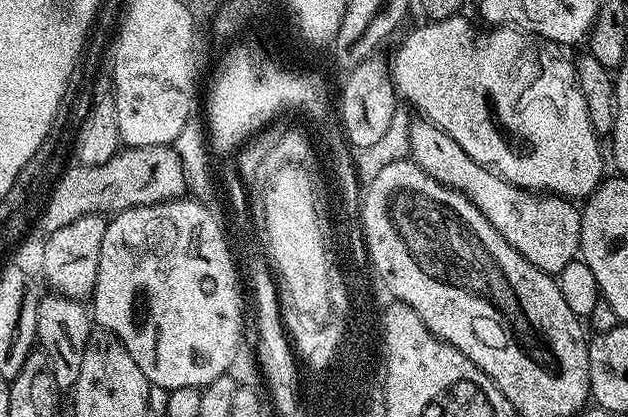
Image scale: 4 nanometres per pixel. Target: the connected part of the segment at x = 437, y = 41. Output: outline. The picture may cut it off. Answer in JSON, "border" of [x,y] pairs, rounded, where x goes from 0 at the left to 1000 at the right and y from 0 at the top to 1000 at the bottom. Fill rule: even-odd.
{"border":[[[726,38],[721,43],[701,43],[697,48],[686,48],[678,55],[682,62],[667,62],[642,103],[635,110],[635,122],[629,132],[621,132],[619,139],[619,175],[623,180],[623,197],[629,204],[631,228],[637,237],[642,235],[662,264],[662,276],[672,278],[678,290],[689,295],[696,307],[702,307],[702,317],[709,317],[721,336],[728,336],[728,345],[734,345],[734,355],[742,365],[755,388],[766,393],[772,405],[785,410],[787,417],[793,417],[795,424],[804,429],[806,436],[814,436],[820,446],[830,448],[833,456],[849,456],[854,460],[869,460],[879,470],[889,470],[892,475],[900,475],[904,480],[932,480],[938,468],[952,451],[954,439],[960,434],[963,424],[963,410],[960,410],[960,369],[963,379],[963,350],[957,343],[957,324],[947,314],[944,307],[944,288],[938,288],[938,259],[932,259],[932,230],[925,221],[922,209],[922,197],[916,189],[916,151],[906,137],[901,139],[898,122],[892,118],[889,108],[882,101],[871,98],[869,91],[854,91],[849,82],[841,82],[836,72],[822,72],[818,62],[791,62],[782,70],[777,70],[774,77],[777,82],[756,82],[756,72],[748,62],[747,55],[737,46],[737,38]]]}

